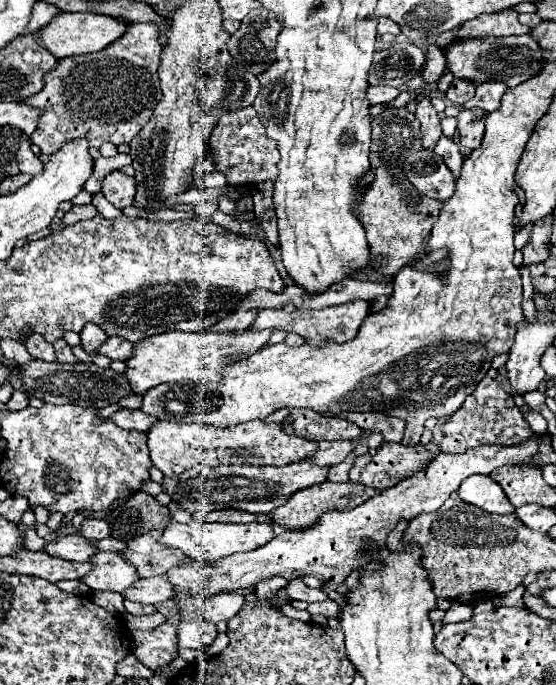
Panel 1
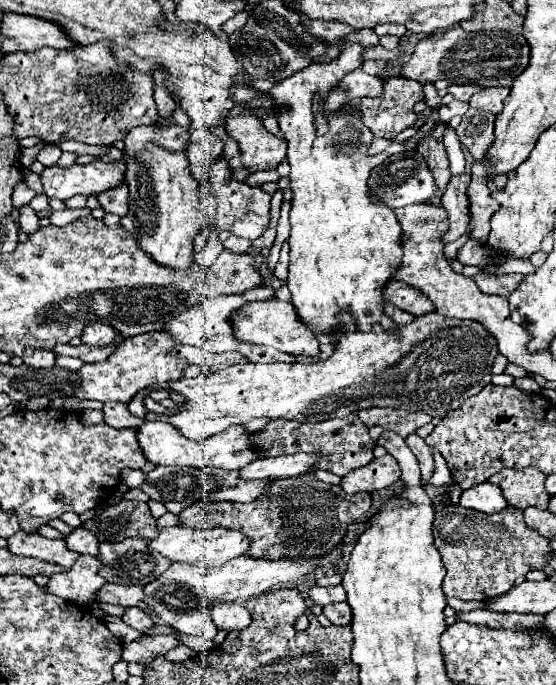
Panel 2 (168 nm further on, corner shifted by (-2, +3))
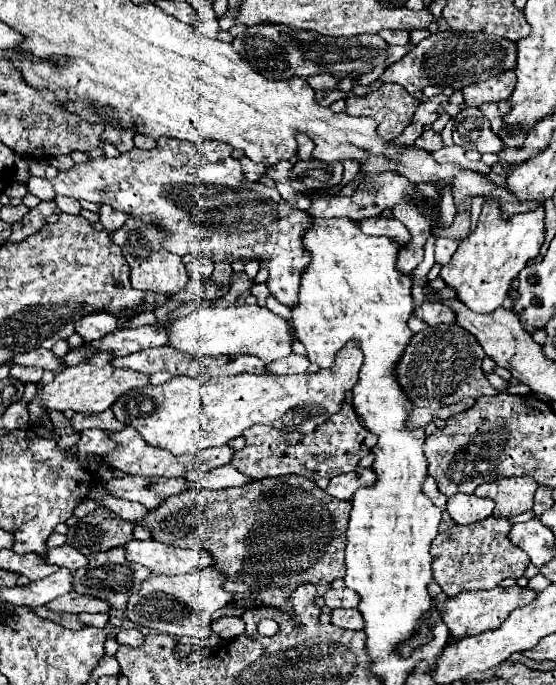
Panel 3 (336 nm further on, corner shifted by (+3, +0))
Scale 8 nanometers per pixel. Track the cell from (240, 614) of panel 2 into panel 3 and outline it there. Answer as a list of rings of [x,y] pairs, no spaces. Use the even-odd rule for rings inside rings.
[[[222,617],[212,623],[212,633],[220,637],[238,637],[244,633],[244,621],[240,617]]]

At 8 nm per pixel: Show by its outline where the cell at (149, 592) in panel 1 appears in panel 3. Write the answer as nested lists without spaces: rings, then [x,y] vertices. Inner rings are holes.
[[[70,591],[62,597],[56,597],[46,607],[54,613],[76,613],[76,615],[80,615],[80,613],[108,613],[110,611],[108,603],[98,601],[94,597],[74,593],[74,591]]]

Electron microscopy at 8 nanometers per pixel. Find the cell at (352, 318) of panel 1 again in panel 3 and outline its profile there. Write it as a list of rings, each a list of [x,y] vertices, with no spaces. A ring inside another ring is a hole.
[[[232,305],[232,307],[200,307],[192,313],[188,313],[182,319],[176,319],[168,327],[168,337],[170,337],[170,347],[178,349],[180,353],[190,353],[190,355],[256,355],[260,357],[266,365],[282,359],[292,353],[292,335],[288,333],[288,323],[280,317],[274,315],[272,311],[258,307],[258,305]]]

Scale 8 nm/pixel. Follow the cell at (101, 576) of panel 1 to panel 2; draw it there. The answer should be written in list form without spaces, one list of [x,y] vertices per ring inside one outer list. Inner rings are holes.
[[[81,554],[71,570],[51,576],[47,592],[75,604],[91,604],[95,600],[95,590],[107,584],[107,580],[99,574],[99,566],[103,566],[103,562],[99,562],[97,556]]]

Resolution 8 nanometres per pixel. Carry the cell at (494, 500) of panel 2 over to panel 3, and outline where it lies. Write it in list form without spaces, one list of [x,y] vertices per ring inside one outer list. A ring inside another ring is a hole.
[[[456,493],[448,499],[448,513],[458,525],[470,525],[490,517],[494,511],[494,501],[480,499],[476,495]]]

